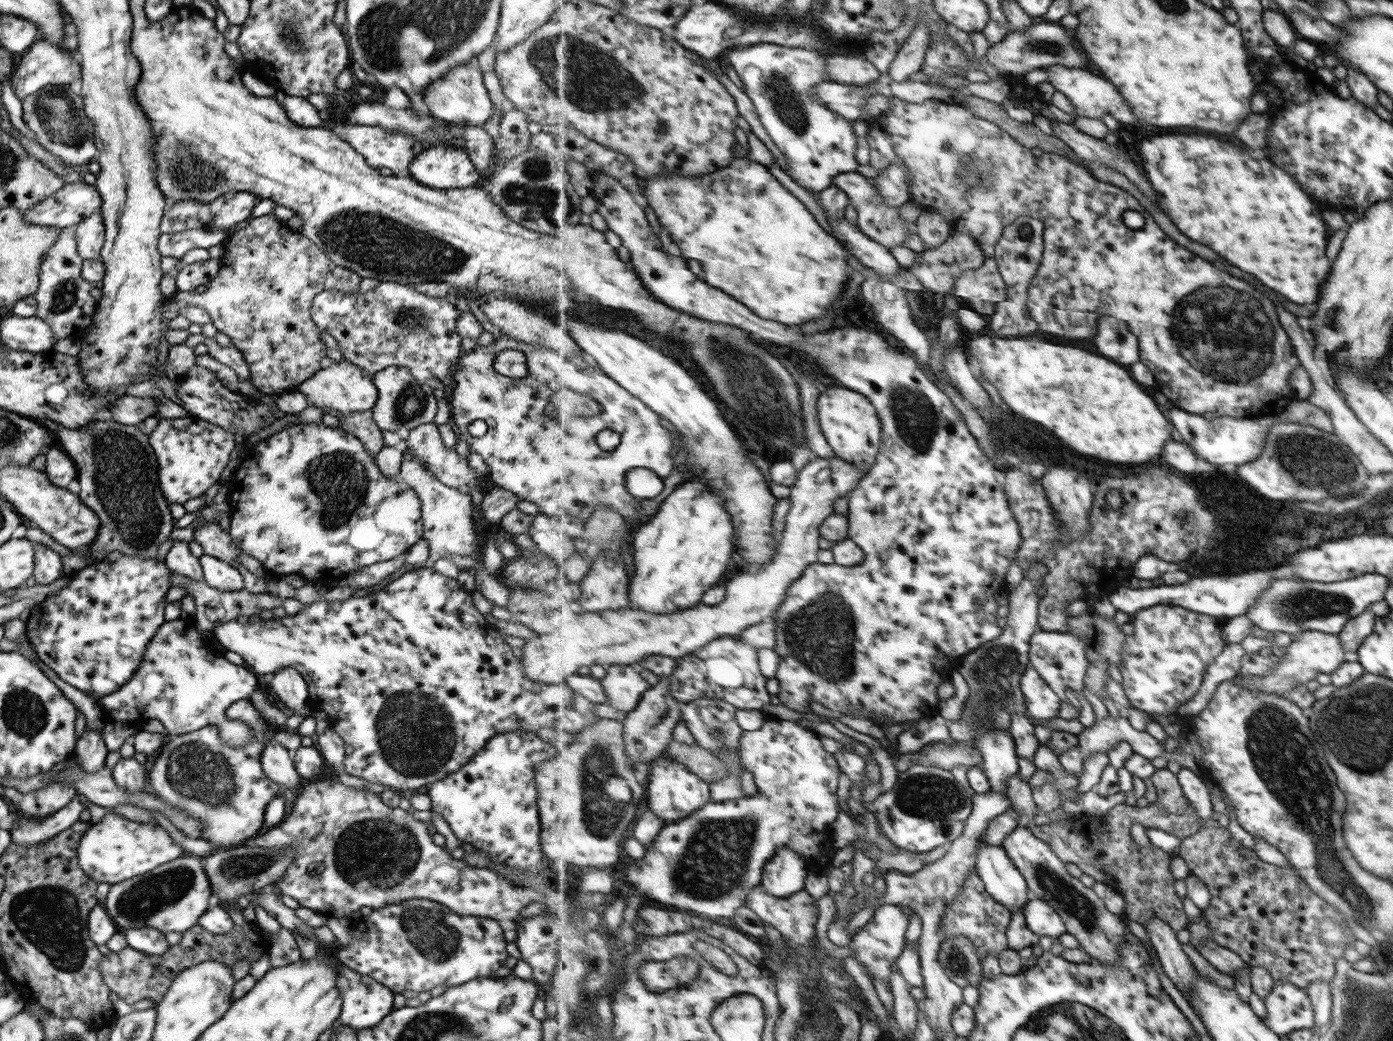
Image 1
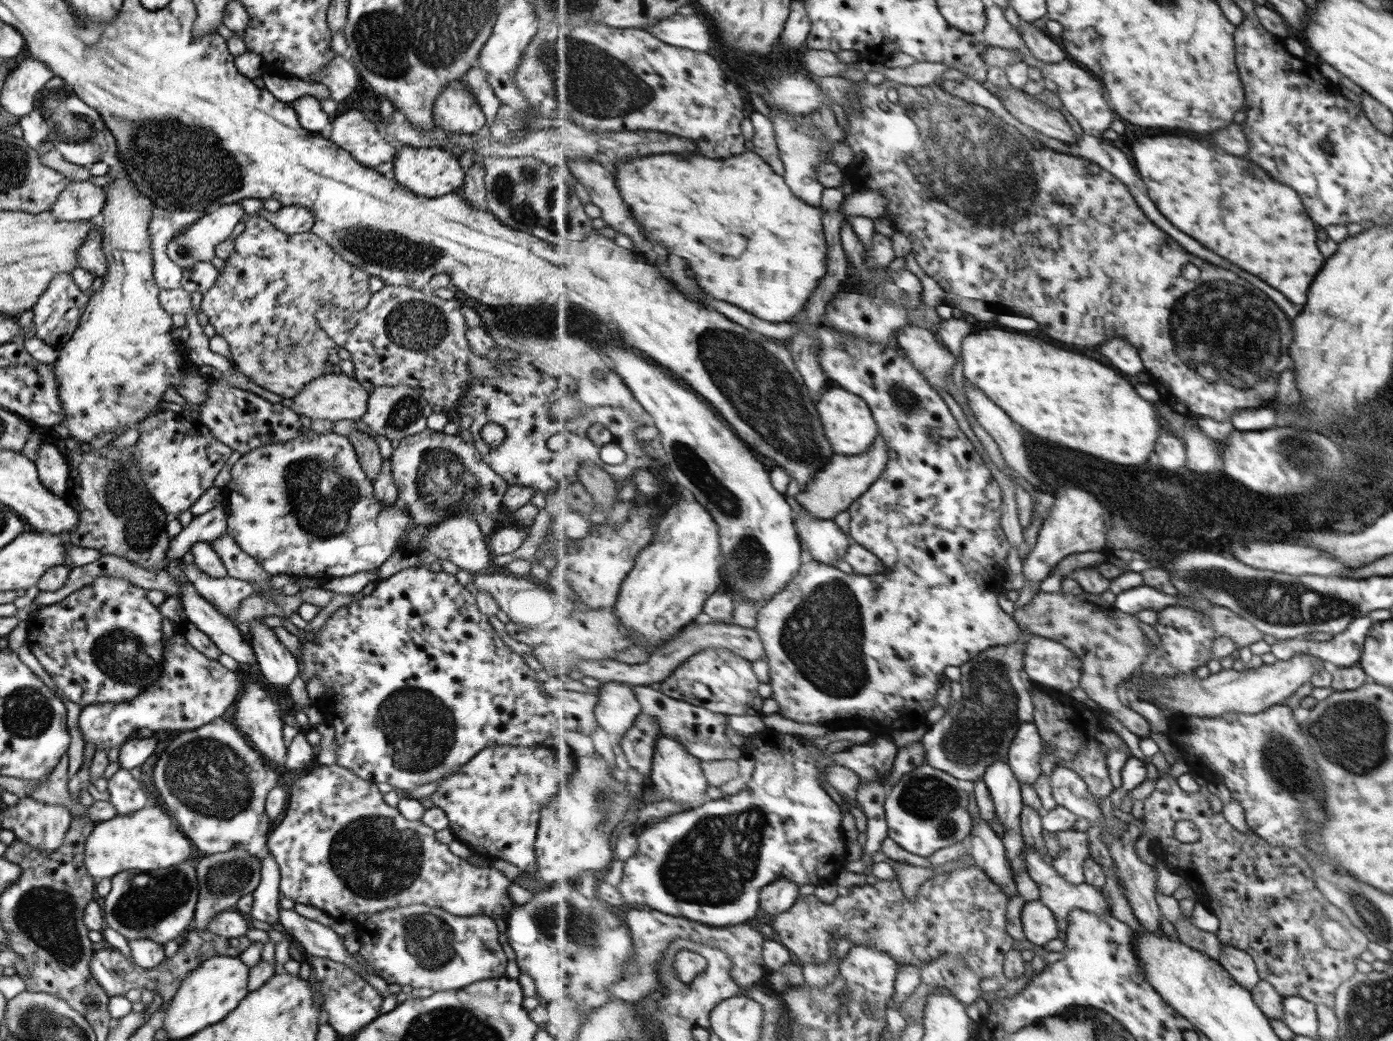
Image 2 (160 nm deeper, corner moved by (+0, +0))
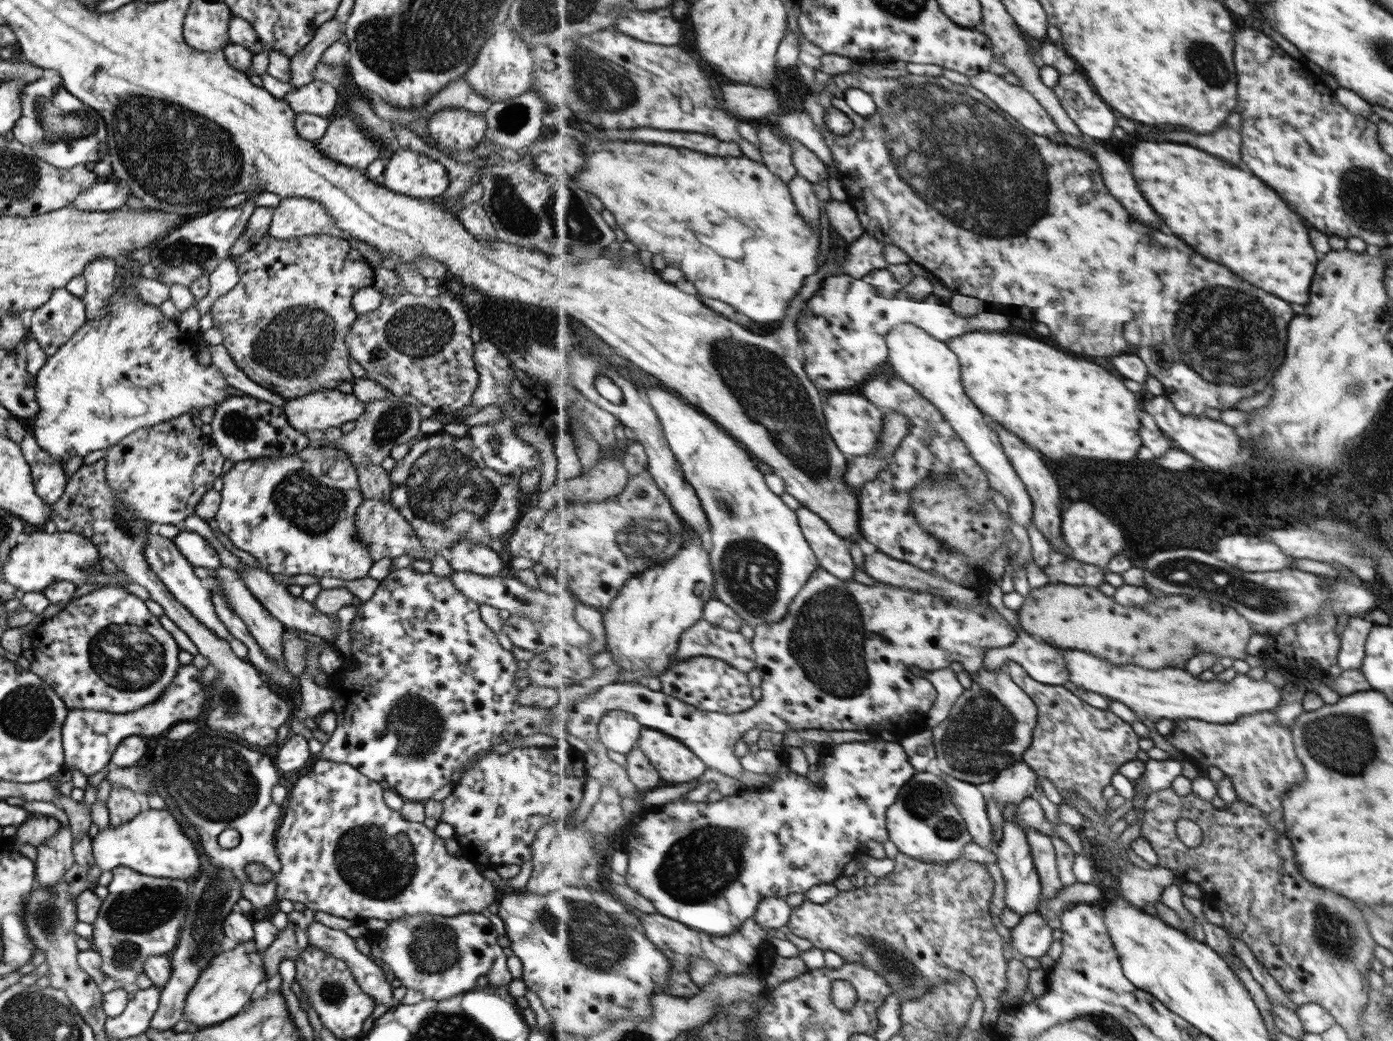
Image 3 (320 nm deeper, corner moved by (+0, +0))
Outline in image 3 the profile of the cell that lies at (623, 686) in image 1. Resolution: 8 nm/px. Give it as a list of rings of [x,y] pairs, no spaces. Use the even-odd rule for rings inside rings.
[[[609,711],[597,728],[599,744],[624,755],[629,754],[639,743],[645,726],[628,711]]]

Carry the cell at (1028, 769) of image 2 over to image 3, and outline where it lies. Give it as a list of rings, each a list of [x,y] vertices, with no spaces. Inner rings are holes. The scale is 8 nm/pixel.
[[[1024,761],[1015,762],[1009,769],[1002,770],[992,782],[995,802],[1021,804],[1026,798],[1036,795],[1040,778]]]

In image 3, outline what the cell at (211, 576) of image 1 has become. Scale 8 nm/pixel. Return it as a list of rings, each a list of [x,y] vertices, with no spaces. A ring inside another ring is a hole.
[[[180,530],[172,542],[192,567],[208,568],[212,572],[220,565],[215,550],[197,533]]]

